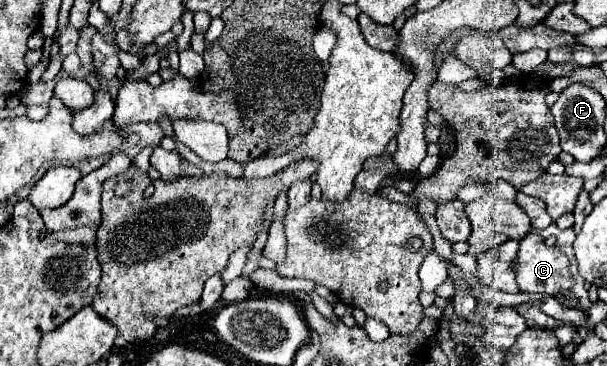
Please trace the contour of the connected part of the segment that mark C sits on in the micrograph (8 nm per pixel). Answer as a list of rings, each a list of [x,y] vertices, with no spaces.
[[[529,233],[519,241],[519,251],[517,251],[517,259],[513,261],[513,271],[515,271],[515,279],[517,285],[523,293],[531,293],[531,295],[559,295],[565,293],[571,285],[573,285],[573,277],[569,273],[569,261],[567,257],[555,249],[555,247],[545,247],[545,241],[541,235]]]

